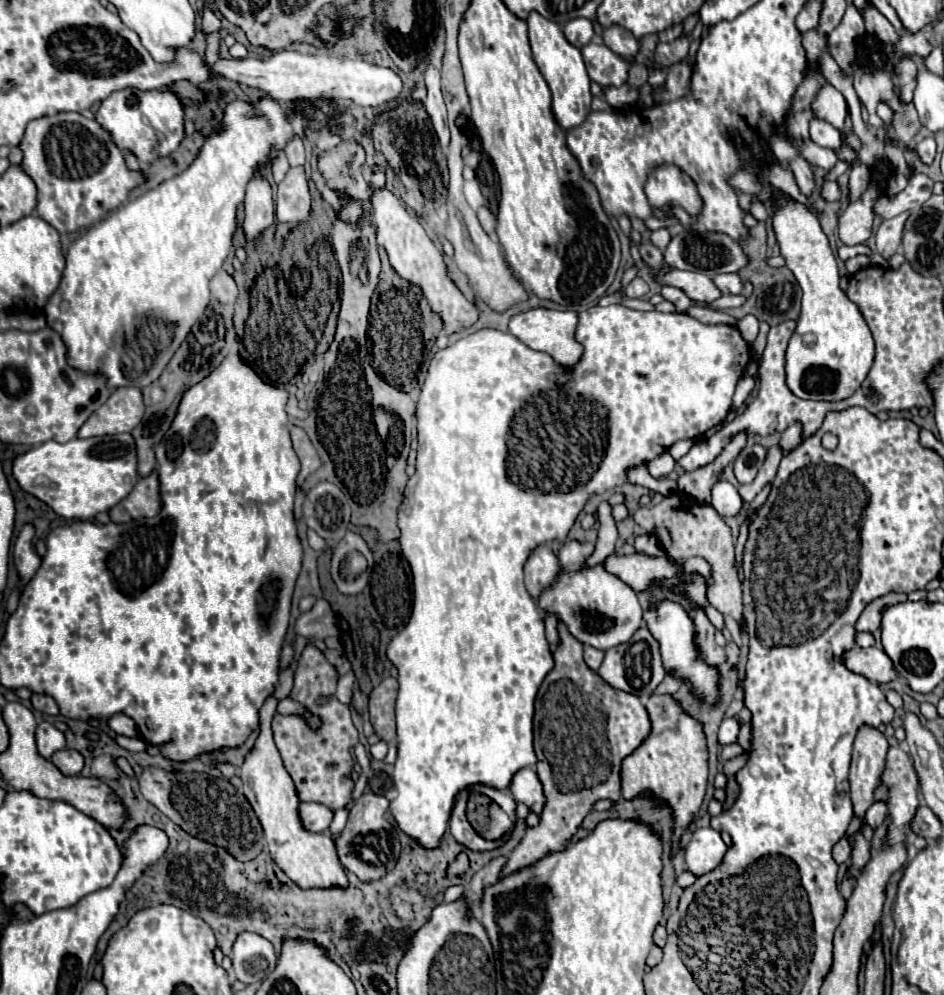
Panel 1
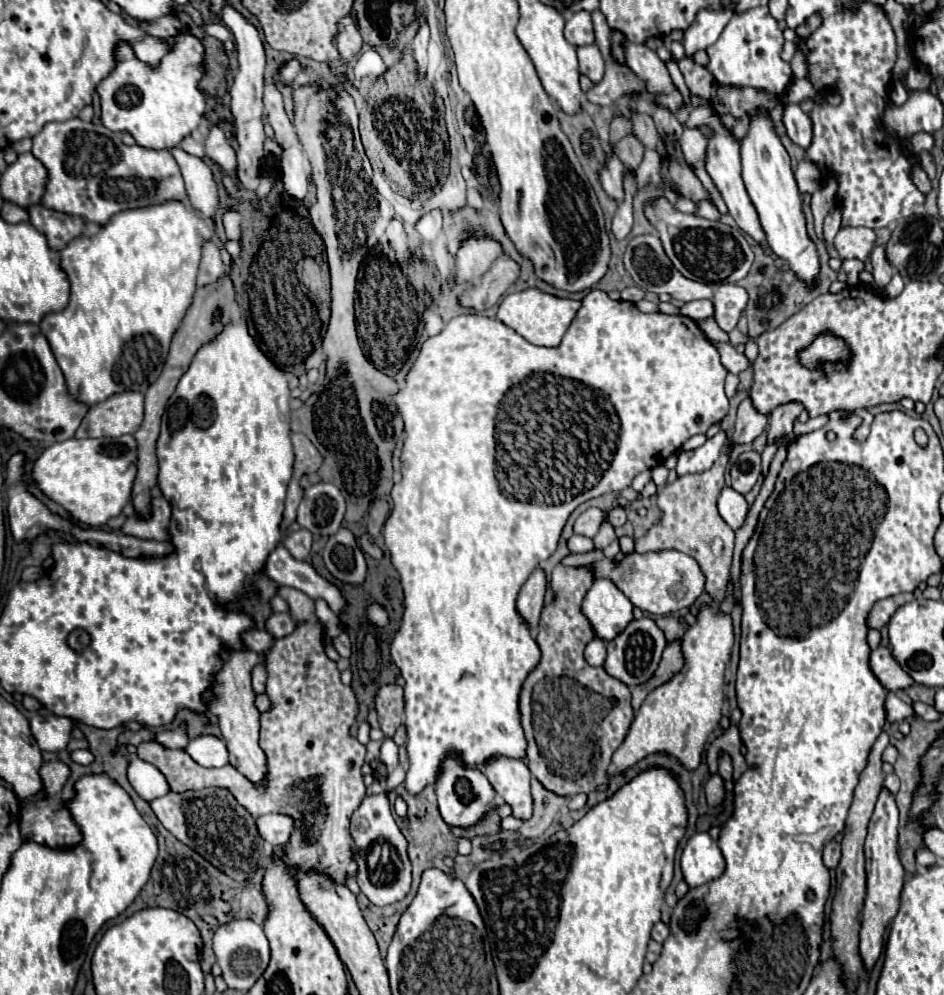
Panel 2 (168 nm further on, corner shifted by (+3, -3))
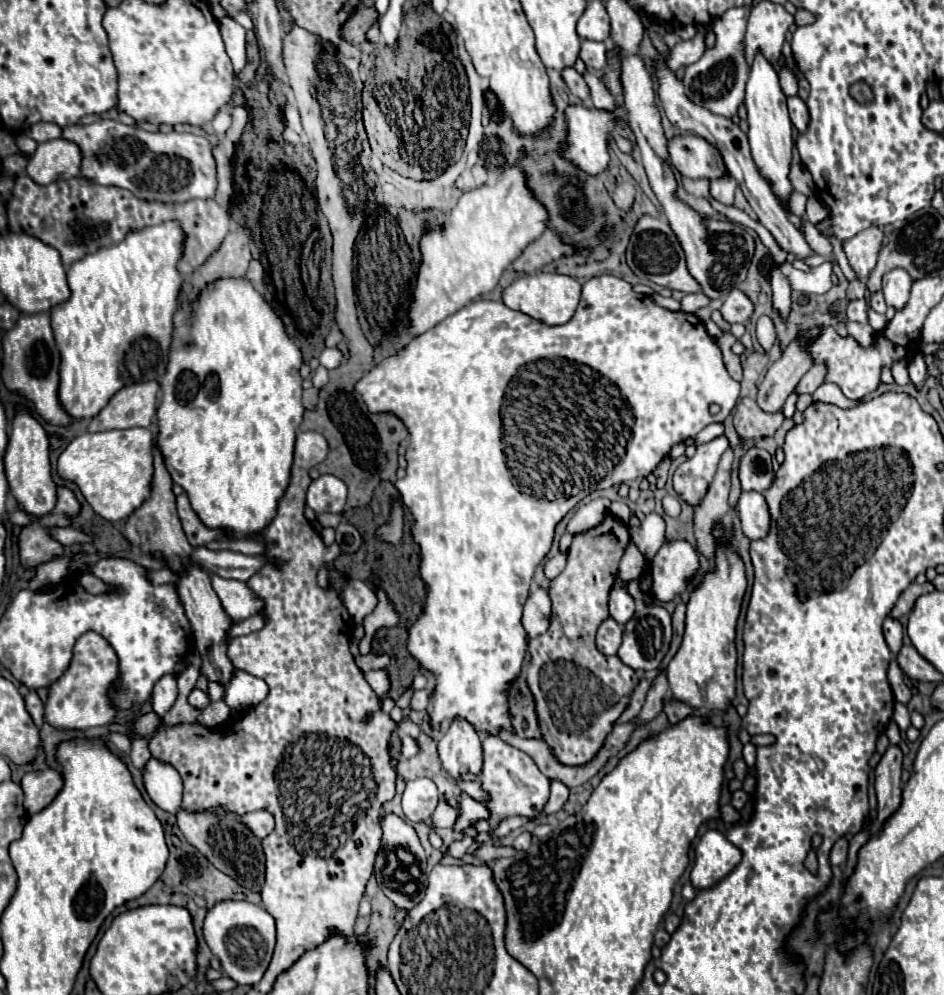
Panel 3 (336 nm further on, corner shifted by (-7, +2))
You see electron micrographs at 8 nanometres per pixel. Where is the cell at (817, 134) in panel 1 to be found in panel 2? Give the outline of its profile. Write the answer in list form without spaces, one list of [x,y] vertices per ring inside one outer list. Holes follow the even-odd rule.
[[[787,104],[783,122],[785,122],[785,128],[787,128],[789,138],[791,138],[795,144],[799,144],[799,146],[803,146],[803,148],[809,148],[809,146],[811,146],[811,140],[813,140],[811,118],[809,118],[807,112],[801,110],[799,104]]]

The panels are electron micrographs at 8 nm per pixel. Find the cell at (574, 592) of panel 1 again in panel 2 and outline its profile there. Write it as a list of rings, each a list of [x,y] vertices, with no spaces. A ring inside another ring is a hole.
[[[605,578],[593,580],[593,586],[589,588],[589,592],[583,598],[581,612],[591,622],[595,636],[605,642],[619,636],[619,632],[623,632],[623,628],[627,628],[627,624],[633,620],[633,604],[629,602],[629,598],[611,580],[605,580]]]

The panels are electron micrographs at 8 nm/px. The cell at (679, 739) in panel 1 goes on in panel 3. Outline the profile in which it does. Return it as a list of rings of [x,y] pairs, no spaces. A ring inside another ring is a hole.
[[[715,523],[713,537],[717,541],[715,563],[703,575],[701,583],[691,591],[687,603],[687,621],[685,635],[677,655],[667,667],[671,697],[691,703],[695,709],[725,709],[735,697],[735,625],[741,609],[741,599],[745,595],[747,577],[745,565],[735,549],[733,541],[727,537],[727,529]]]

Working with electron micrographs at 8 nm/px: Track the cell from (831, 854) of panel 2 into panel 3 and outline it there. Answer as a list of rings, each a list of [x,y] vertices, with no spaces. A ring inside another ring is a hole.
[[[841,837],[833,845],[833,849],[829,853],[829,861],[831,861],[831,865],[843,865],[847,861],[847,839],[845,837]]]

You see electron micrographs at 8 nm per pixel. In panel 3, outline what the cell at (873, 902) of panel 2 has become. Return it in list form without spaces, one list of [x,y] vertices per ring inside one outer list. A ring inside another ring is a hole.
[[[889,745],[879,765],[875,767],[875,793],[879,823],[883,823],[901,803],[901,759],[897,745]]]

